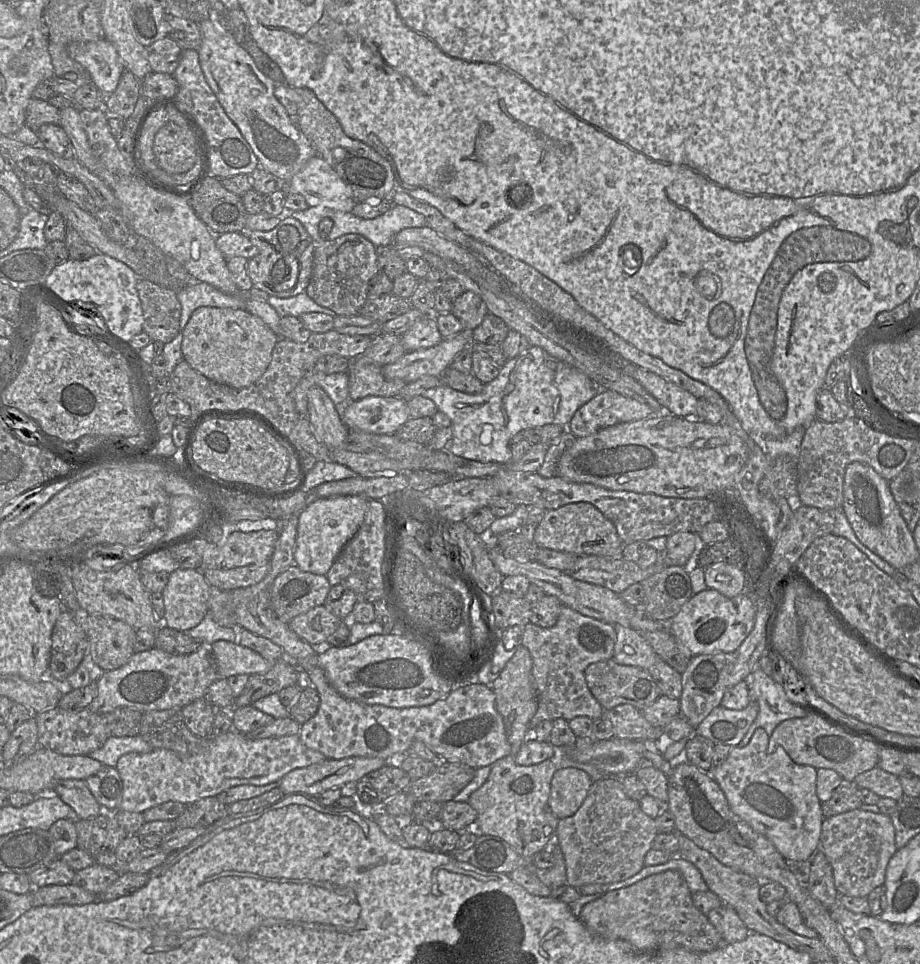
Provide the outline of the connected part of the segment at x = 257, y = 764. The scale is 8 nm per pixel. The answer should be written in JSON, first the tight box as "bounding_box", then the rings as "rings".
{"bounding_box":[115,730,325,813],"rings":[[[235,730],[209,737],[208,747],[190,757],[157,748],[144,754],[127,753],[118,759],[115,767],[123,782],[122,802],[117,811],[143,813],[169,801],[190,805],[234,786],[264,786],[277,782],[295,769],[325,759],[321,752],[305,746],[299,735],[252,740]]]}

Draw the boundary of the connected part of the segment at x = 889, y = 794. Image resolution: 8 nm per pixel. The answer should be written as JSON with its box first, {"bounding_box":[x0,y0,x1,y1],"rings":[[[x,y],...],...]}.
{"bounding_box":[854,767,904,801],"rings":[[[879,767],[857,775],[854,782],[859,788],[869,789],[881,798],[891,798],[898,801],[904,796],[899,776]]]}

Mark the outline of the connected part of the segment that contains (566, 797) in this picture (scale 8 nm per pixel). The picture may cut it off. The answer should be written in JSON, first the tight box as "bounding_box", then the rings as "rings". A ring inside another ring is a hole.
{"bounding_box":[549,769,593,819],"rings":[[[558,769],[551,781],[549,806],[558,819],[573,816],[585,801],[593,781],[583,770]]]}

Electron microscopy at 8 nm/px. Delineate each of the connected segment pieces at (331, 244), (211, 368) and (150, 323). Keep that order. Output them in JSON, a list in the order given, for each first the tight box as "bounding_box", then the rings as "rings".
[{"bounding_box":[305,234,378,316],"rings":[[[345,234],[334,240],[326,240],[316,244],[312,274],[305,291],[314,302],[322,307],[331,309],[336,315],[355,316],[360,313],[360,309],[368,298],[370,279],[378,272],[376,247],[360,234]]]},{"bounding_box":[182,307,279,388],"rings":[[[199,307],[183,330],[182,354],[188,364],[208,379],[245,388],[266,372],[279,337],[259,317],[243,309]]]},{"bounding_box":[137,278,181,342],"rings":[[[139,278],[137,290],[142,303],[143,331],[152,341],[171,342],[180,332],[181,303],[176,291]]]}]

